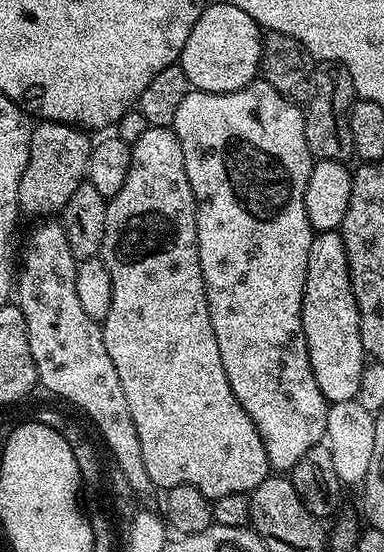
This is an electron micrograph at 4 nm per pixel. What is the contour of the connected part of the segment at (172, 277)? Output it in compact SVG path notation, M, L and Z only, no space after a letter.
M148 127L146 134L142 134L142 138L138 138L138 142L132 145L132 161L130 162L130 174L126 178L126 182L120 193L108 200L108 209L106 210L106 234L104 235L104 247L102 249L102 259L106 270L110 270L110 278L112 279L112 305L110 306L110 314L102 322L102 331L104 341L106 342L106 354L110 354L110 362L114 362L114 370L118 370L118 382L122 382L122 394L126 394L126 406L132 415L132 421L136 427L138 434L138 442L142 446L142 462L146 466L146 474L152 479L153 485L160 490L167 490L178 486L179 484L189 484L198 490L202 490L202 494L209 498L217 498L238 493L251 493L253 488L257 488L261 482L270 475L270 465L268 463L268 455L266 454L266 446L262 442L262 438L258 434L258 430L254 426L254 422L246 414L246 410L238 402L238 398L234 398L234 390L230 390L230 382L226 378L226 370L222 364L222 354L218 350L218 338L214 334L214 326L210 318L210 310L208 309L208 287L204 285L204 275L202 274L202 266L200 265L200 251L198 250L198 226L196 225L196 199L194 198L194 190L190 186L190 178L186 178L186 158L182 158L182 142L178 142L178 134L176 129L171 128L153 128Z

